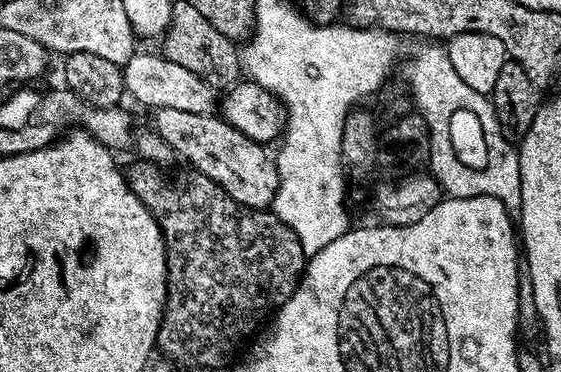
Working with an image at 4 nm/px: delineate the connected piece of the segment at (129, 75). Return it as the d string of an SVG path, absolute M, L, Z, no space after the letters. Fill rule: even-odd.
M136 51L123 66L125 92L146 107L160 110L164 107L176 111L195 112L197 114L214 113L218 105L218 95L213 86L193 75L186 67L168 60L163 54L142 53Z

